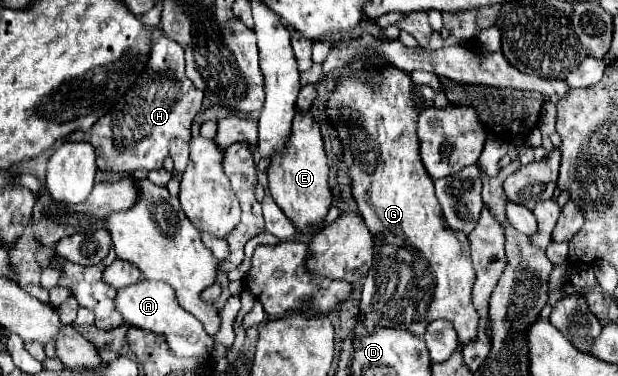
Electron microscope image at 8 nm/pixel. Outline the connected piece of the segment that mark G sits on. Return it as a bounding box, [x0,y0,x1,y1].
[323,65,479,345]

